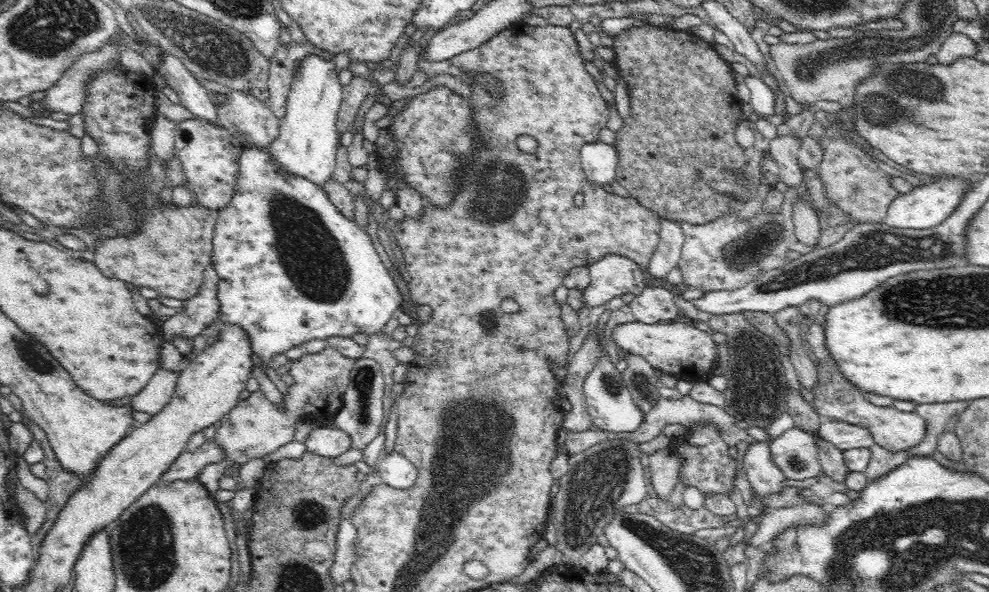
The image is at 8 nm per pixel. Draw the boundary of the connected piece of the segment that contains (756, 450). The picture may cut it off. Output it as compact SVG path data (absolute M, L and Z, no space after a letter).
M768 442L752 443L741 461L753 494L759 494L762 500L769 494L780 493L785 487L785 474L772 460Z

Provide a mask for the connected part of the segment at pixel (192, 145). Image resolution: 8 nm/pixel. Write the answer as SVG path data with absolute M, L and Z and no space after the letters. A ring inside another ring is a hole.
M200 119L183 120L176 123L176 128L178 129L174 135L175 156L180 160L197 202L217 211L224 208L237 189L238 157L244 151L245 144L224 127Z

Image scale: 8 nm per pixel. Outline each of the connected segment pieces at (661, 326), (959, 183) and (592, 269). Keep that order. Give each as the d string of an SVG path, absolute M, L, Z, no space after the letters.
M681 319L654 324L640 321L619 324L613 329L611 336L624 351L638 354L658 372L666 372L662 376L671 375L686 382L698 383L707 381L708 377L716 372L719 364L716 351L718 348L712 336Z
M939 177L933 179L931 184L913 186L909 191L898 193L885 211L884 222L898 228L911 228L912 230L926 230L941 223L957 207L959 200L967 191L969 181L959 177Z
M608 253L588 266L590 283L581 290L580 304L602 306L614 296L623 299L630 295L639 295L646 287L642 267L630 257Z

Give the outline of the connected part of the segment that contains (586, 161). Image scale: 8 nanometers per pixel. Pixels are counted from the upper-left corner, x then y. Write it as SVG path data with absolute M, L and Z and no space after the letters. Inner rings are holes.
M602 141L587 142L579 148L578 164L586 180L596 185L616 181L617 152L615 145Z

